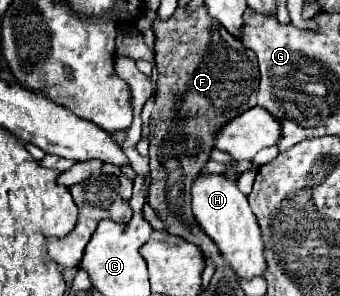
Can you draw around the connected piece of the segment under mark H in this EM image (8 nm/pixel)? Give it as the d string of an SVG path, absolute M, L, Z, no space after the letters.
M200 174L192 186L192 212L200 228L214 240L222 258L226 258L226 262L232 266L238 278L250 280L254 276L264 276L266 260L260 226L250 210L246 196L238 190L236 182L226 180L222 174L216 176Z

